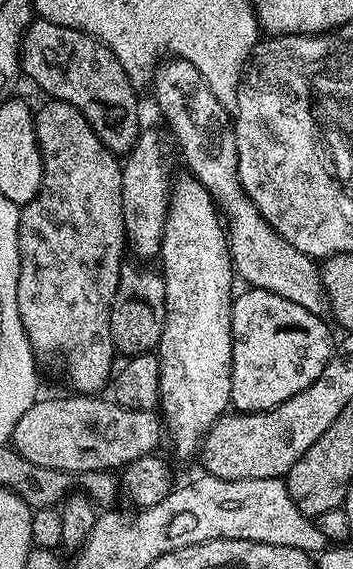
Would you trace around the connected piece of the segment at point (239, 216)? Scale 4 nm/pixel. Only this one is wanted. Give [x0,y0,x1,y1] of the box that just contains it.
[153,57,329,317]

